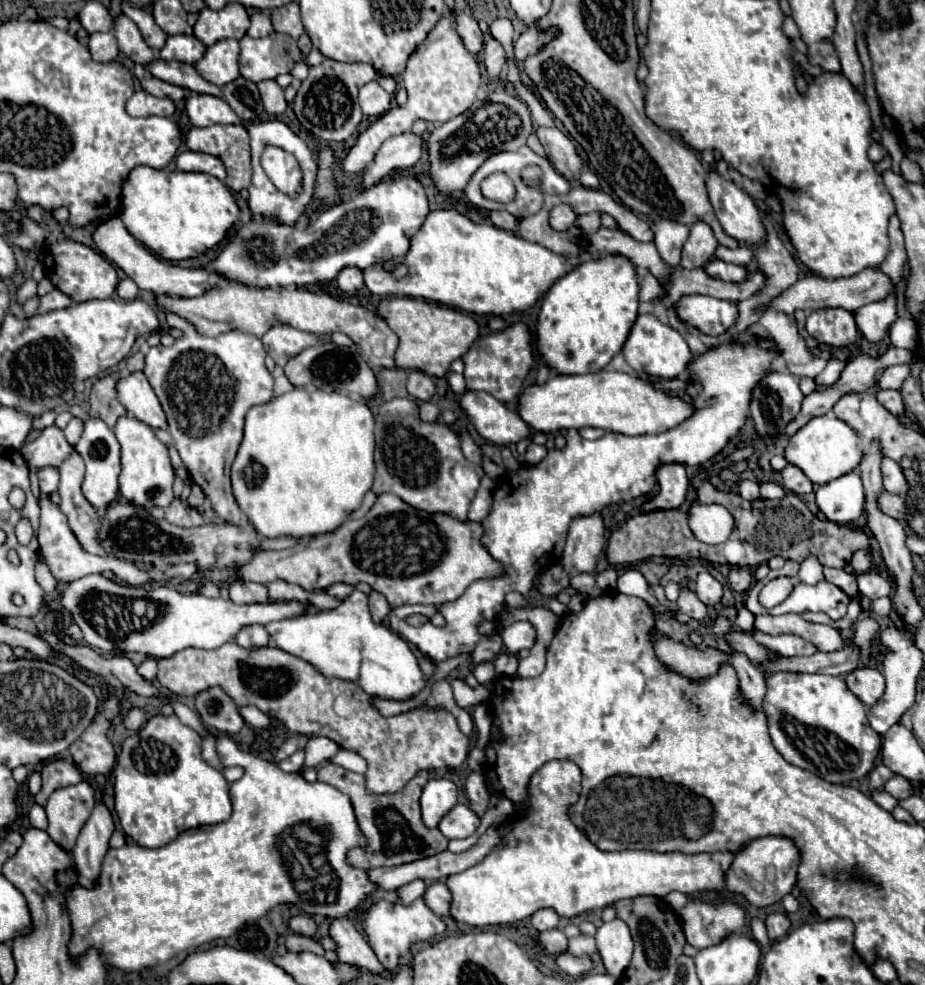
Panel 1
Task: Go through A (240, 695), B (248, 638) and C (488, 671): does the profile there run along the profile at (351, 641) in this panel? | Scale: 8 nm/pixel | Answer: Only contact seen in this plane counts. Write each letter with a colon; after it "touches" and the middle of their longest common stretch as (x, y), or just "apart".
A: touches (322, 672)
B: touches (268, 634)
C: apart

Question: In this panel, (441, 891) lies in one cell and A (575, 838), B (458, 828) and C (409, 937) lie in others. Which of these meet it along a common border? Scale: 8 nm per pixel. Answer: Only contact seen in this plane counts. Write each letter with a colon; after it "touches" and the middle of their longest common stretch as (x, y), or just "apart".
A: touches (451, 895)
B: apart
C: touches (430, 908)

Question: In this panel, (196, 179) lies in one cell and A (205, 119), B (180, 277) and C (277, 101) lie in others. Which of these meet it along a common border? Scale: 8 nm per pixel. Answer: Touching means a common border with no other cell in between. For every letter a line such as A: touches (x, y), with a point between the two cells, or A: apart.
A: apart
B: touches (142, 242)
C: apart

